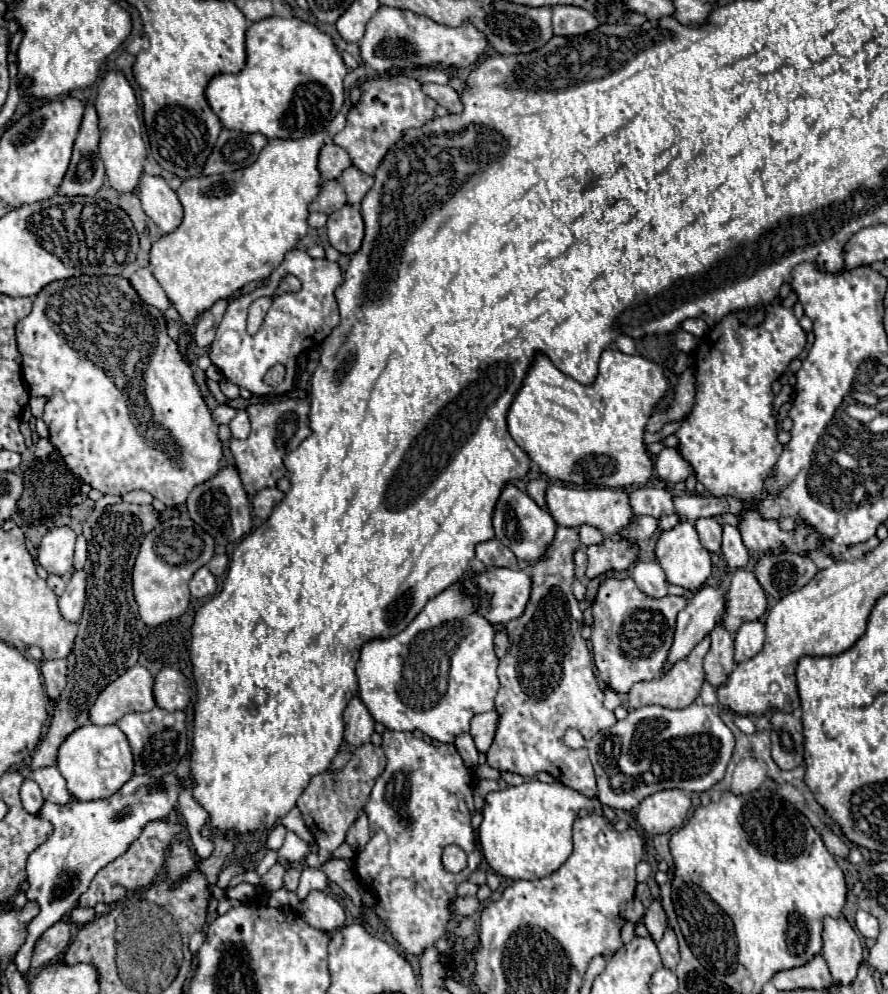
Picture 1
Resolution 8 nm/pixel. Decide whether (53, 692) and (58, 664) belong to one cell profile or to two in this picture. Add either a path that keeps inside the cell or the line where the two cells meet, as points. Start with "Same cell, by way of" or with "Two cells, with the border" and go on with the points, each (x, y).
Same cell, by way of (50, 675)

